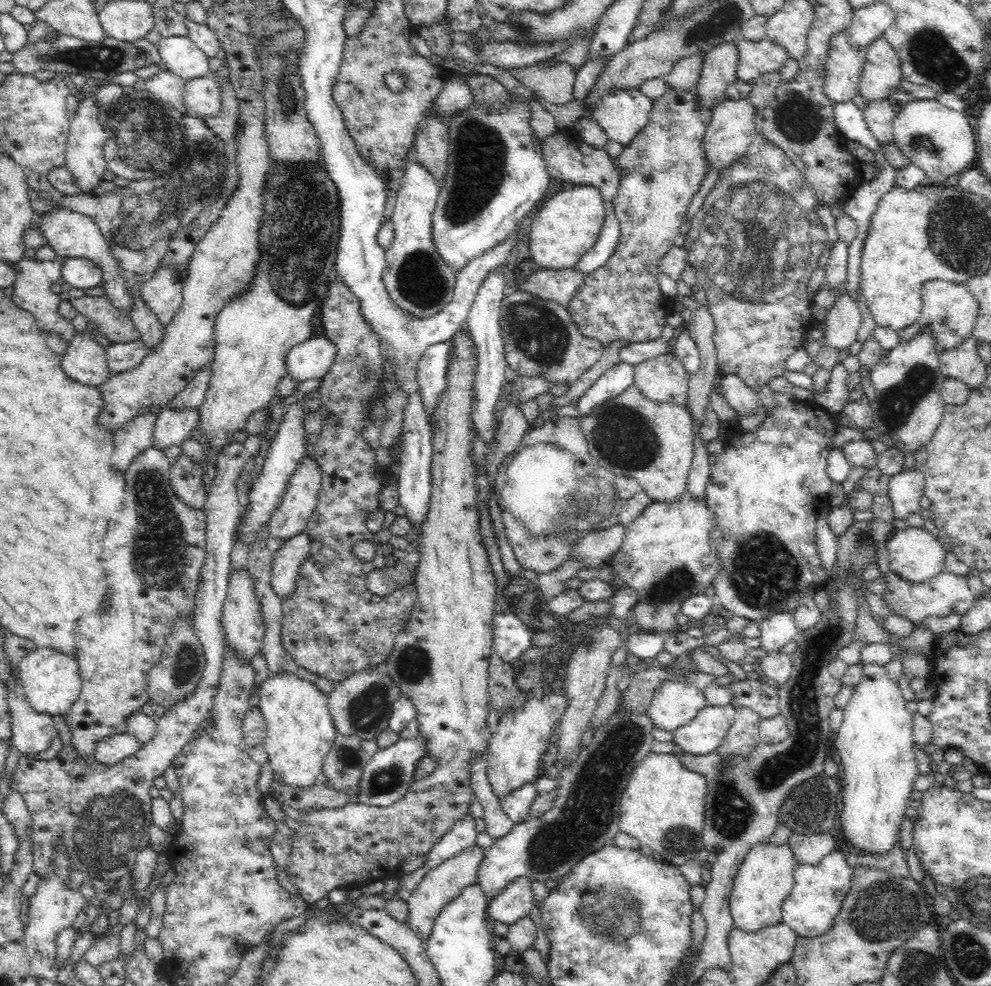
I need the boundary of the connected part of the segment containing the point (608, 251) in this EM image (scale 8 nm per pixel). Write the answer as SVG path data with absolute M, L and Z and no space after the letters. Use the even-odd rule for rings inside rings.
M604 201L603 207L605 209L605 221L600 230L598 240L596 240L594 247L572 267L572 270L580 272L583 276L591 274L597 268L602 267L610 259L618 245L620 225L618 219L616 219L613 201Z

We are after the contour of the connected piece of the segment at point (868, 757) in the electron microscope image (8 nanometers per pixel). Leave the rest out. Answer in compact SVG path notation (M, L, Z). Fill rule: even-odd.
M860 661L862 677L860 682L855 686L854 694L851 699L848 701L847 705L843 708L843 721L840 728L838 728L838 734L836 736L836 750L838 750L838 756L840 756L840 766L842 766L842 780L846 786L842 786L841 792L841 801L844 802L844 808L840 812L840 822L842 822L842 830L844 830L844 836L846 840L850 842L852 846L852 851L857 852L858 854L874 854L874 858L881 859L883 856L888 854L894 845L900 840L900 825L907 812L911 799L911 794L914 791L914 780L920 773L918 773L918 762L916 761L915 752L913 751L913 728L914 728L914 715L911 712L908 712L906 707L907 702L902 697L900 693L900 688L894 681L888 679L888 675L884 673L884 667L876 664L867 664Z

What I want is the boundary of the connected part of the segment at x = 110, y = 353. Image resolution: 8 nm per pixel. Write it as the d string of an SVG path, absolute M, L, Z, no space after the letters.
M142 339L129 343L110 343L104 346L108 370L111 374L116 374L134 368L146 354L147 347Z

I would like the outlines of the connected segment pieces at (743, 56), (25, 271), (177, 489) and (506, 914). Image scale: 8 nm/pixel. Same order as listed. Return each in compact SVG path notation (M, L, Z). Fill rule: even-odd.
M738 36L736 42L739 51L736 78L740 81L752 84L753 80L763 74L778 73L788 59L784 48L767 38L751 41Z
M56 258L53 262L41 262L37 259L26 260L21 259L16 264L14 296L12 300L16 303L16 307L24 311L30 312L36 320L36 325L40 331L57 332L61 338L69 341L74 335L74 328L66 318L60 318L58 315L58 304L60 304L60 296L51 292L50 287L61 278L61 270L67 258Z
M180 456L171 468L172 491L190 508L202 509L207 499L202 486L202 468L188 456Z
M521 877L505 885L505 888L489 901L488 918L511 925L528 917L535 906L530 884L530 880Z

